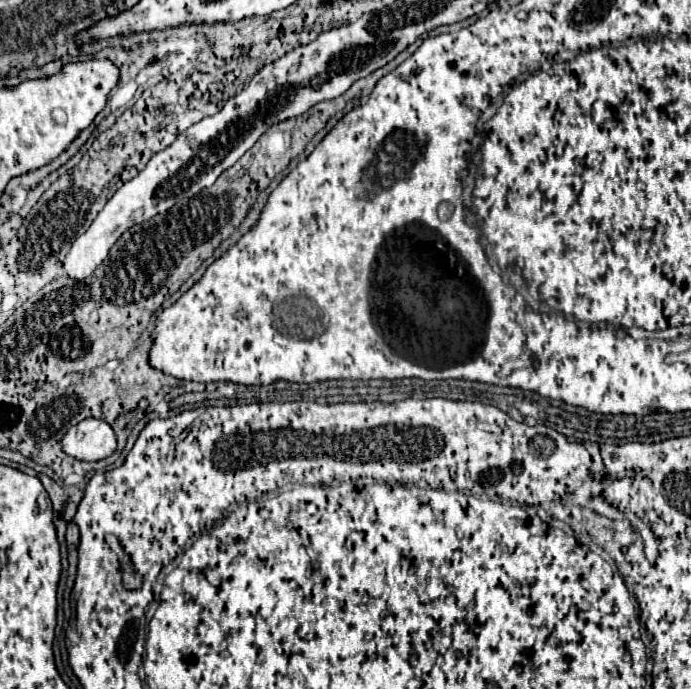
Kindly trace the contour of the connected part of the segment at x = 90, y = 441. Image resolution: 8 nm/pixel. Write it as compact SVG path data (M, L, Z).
M83 419L63 437L63 451L81 461L101 461L117 449L117 437L103 419Z

